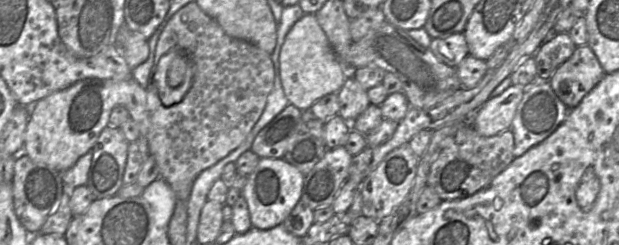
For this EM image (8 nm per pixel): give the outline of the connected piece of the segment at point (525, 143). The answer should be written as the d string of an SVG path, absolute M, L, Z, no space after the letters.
M534 81L525 86L510 127L514 137L513 155L519 157L546 139L564 121L568 110L569 108L561 102L552 90L549 81Z

